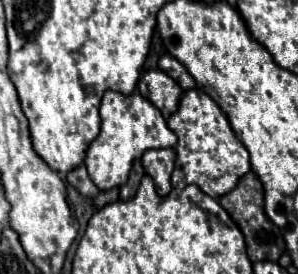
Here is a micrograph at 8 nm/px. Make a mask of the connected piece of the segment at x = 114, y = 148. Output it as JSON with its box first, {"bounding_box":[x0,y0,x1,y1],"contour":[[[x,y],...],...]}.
{"bounding_box":[85,90,177,190],"contour":[[[107,90],[101,100],[99,116],[101,116],[101,132],[93,140],[85,156],[87,172],[99,190],[123,186],[127,182],[133,162],[139,160],[147,150],[173,148],[177,144],[177,136],[167,128],[167,122],[161,116],[161,112],[137,92],[133,92],[131,96],[123,96],[119,92]]]}

